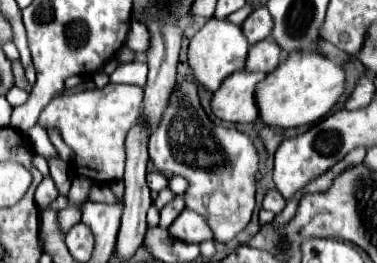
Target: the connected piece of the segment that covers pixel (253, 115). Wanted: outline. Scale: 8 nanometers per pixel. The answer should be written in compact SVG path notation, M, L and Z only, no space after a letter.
M250 70L228 76L212 96L214 114L226 122L254 122L258 118L256 86L264 78L264 72Z

